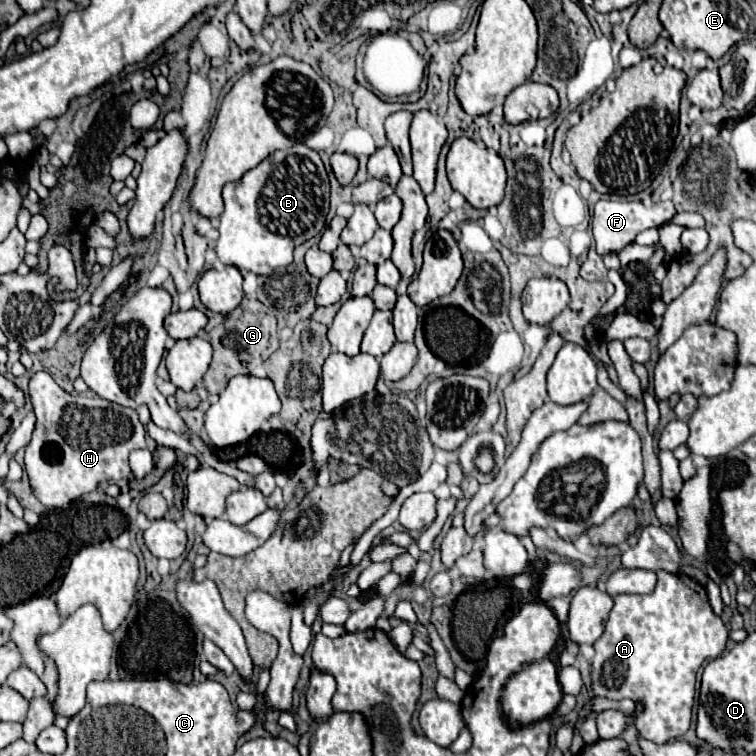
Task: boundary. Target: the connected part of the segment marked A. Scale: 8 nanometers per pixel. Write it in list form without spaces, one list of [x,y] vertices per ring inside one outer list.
[[[657,572],[655,590],[649,594],[619,594],[605,624],[603,636],[593,644],[593,692],[609,700],[643,700],[645,710],[639,716],[637,730],[643,738],[665,744],[671,738],[681,738],[691,724],[691,708],[695,694],[695,674],[707,658],[717,658],[729,640],[725,622],[711,610],[705,588],[685,574]]]

